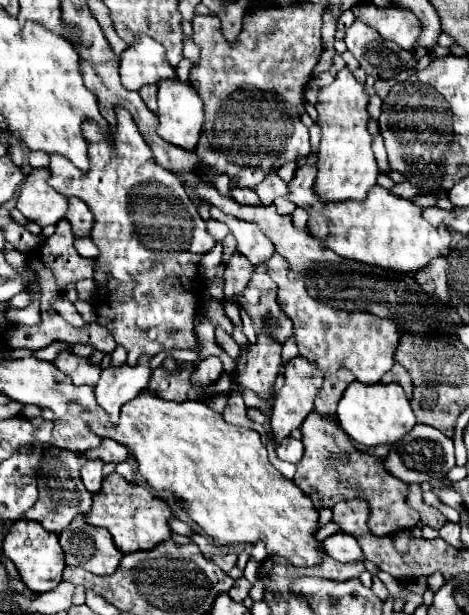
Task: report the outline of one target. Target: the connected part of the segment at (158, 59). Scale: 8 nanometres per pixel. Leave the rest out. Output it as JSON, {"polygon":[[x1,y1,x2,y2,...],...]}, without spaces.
{"polygon":[[137,34,137,40,121,52,119,72,127,90,139,90,143,84,157,84,159,78,177,76,165,58,165,48,145,34]]}

